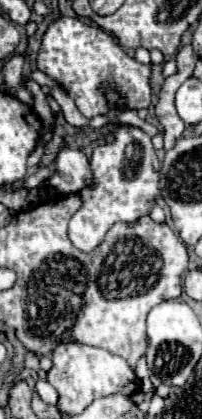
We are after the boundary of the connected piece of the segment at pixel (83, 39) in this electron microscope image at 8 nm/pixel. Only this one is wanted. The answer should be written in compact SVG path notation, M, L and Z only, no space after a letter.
M59 17L47 27L37 53L37 69L53 77L85 117L97 117L109 111L109 101L105 97L107 85L117 91L119 107L139 111L151 103L151 67L137 63L109 33L79 17Z

